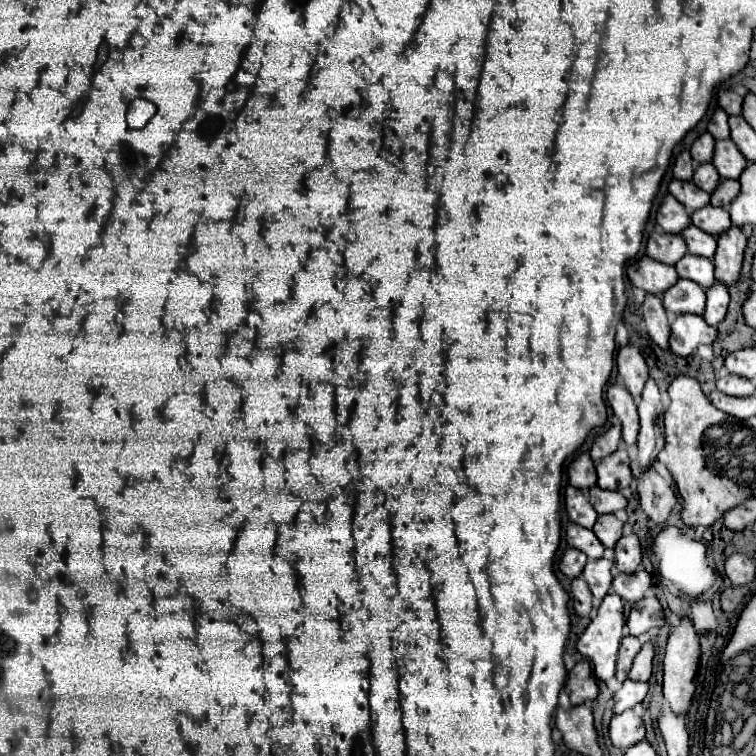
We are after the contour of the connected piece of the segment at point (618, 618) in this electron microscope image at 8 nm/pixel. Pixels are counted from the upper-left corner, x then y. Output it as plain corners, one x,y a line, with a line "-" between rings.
609,593
597,617
587,625
585,633
577,641
577,651
593,663
593,671
597,679
611,679
615,675
617,651
623,639
623,599
615,593

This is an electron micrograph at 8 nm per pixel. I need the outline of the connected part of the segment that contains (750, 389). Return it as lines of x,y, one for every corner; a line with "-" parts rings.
723,373
717,379
717,389
725,395
733,395
733,397
747,397
755,393
755,387
749,379
731,375
731,373

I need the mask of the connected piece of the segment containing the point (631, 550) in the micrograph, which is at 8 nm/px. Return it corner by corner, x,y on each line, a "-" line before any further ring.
635,533
621,537
615,545
615,555
617,555
615,565
621,573
635,573
643,559
643,549
641,549
639,537

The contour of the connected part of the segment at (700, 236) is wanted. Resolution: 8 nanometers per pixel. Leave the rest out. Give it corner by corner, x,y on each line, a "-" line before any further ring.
689,225
689,229
683,231
683,239
685,239
687,251
691,255
701,255
701,257
713,259
715,251
717,251
717,239
713,235
699,231
695,225

